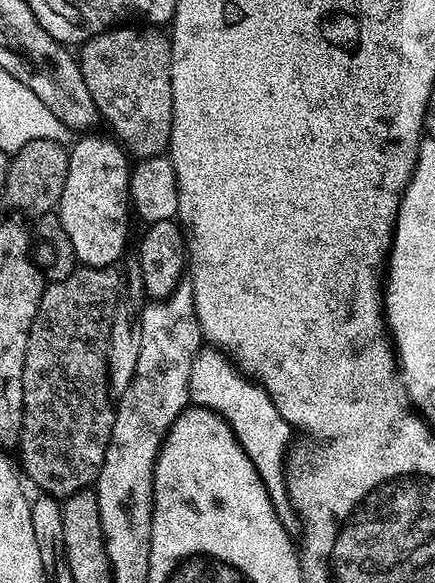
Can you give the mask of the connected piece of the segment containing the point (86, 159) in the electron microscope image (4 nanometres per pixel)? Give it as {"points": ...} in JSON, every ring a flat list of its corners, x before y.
{"points":[[96,133,81,134,71,144,58,222,64,230,63,238,68,239,67,246,83,266,111,267,119,264,128,243,130,159,115,138,92,134]]}

